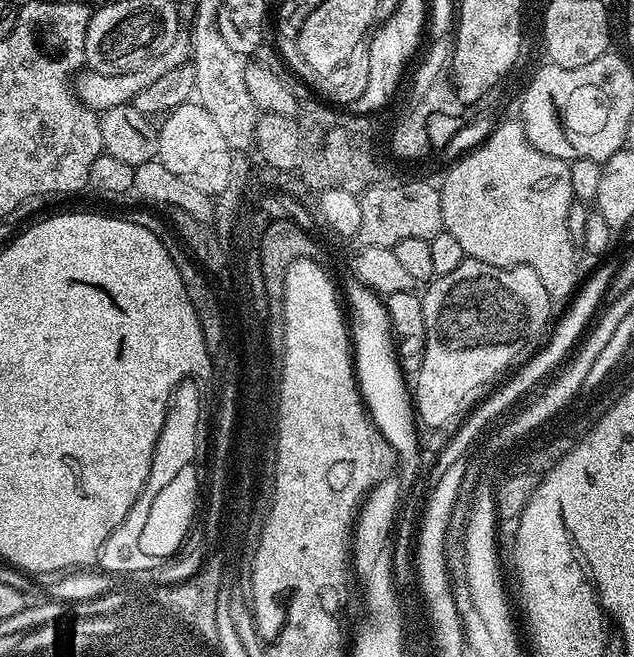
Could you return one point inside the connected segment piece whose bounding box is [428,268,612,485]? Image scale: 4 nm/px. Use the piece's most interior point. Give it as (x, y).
(567, 333)

